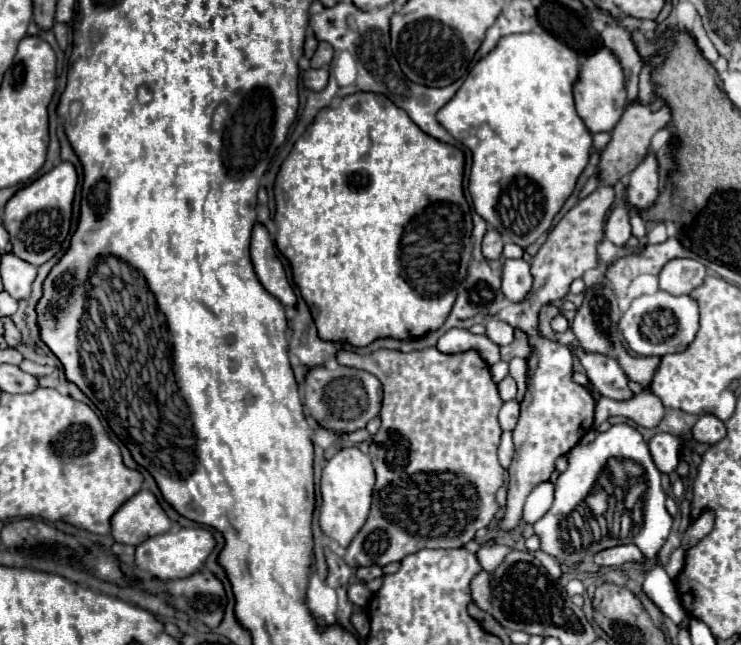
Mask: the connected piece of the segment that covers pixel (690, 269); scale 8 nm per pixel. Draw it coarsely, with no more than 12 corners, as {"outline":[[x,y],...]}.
{"outline":[[672,258],[658,274],[660,288],[682,296],[706,278],[706,266]]}

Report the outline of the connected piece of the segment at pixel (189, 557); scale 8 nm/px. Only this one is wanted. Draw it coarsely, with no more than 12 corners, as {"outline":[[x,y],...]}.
{"outline":[[180,528],[136,546],[136,568],[190,576],[214,550],[206,528]]}

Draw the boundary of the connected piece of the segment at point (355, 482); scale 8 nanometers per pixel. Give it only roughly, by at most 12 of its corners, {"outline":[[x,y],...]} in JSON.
{"outline":[[344,448],[322,470],[320,528],[346,548],[368,518],[372,462]]}

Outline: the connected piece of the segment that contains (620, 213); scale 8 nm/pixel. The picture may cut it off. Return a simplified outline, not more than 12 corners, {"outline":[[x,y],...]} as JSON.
{"outline":[[614,206],[604,238],[624,246],[630,238],[630,212]]}

